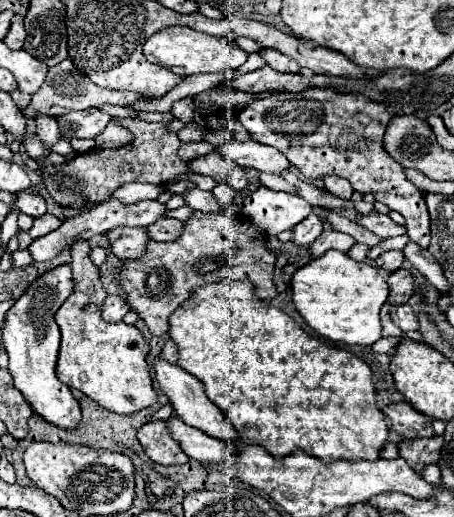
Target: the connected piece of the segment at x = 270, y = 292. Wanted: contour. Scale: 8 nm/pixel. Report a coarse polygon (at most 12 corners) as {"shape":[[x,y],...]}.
{"shape":[[196,211],[118,283],[150,333],[202,285],[278,295],[276,257],[242,211]]}

